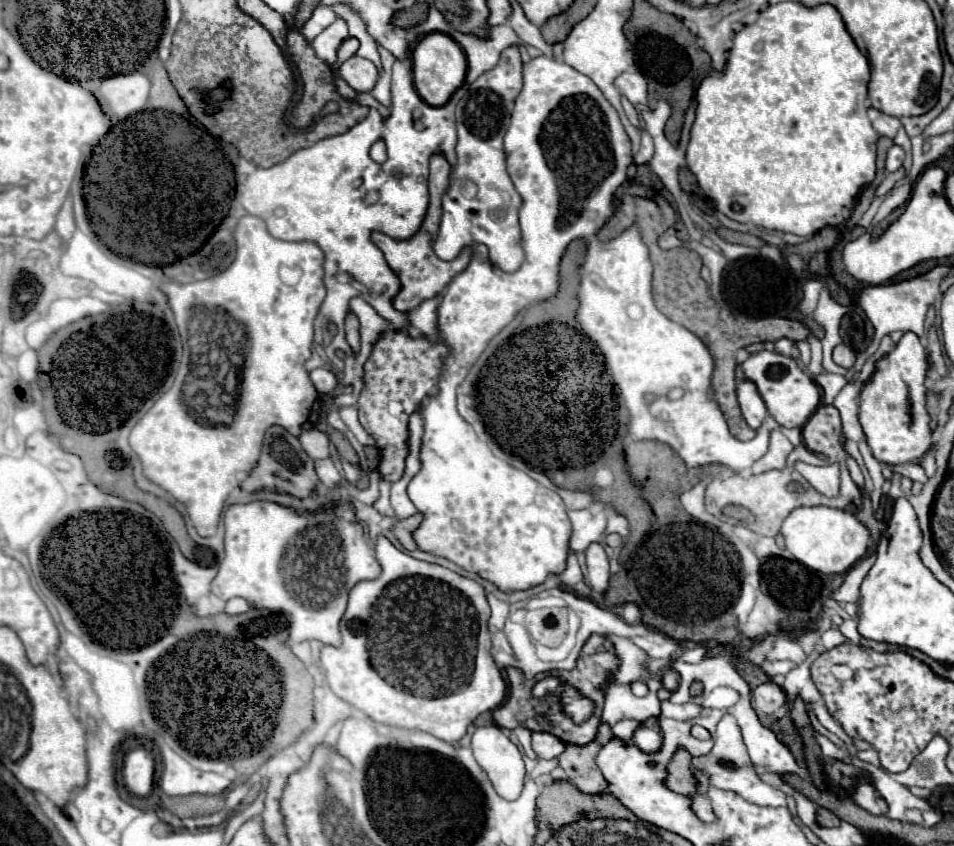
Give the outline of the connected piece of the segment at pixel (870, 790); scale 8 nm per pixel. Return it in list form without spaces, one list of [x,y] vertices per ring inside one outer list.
[[[860,781],[854,787],[852,799],[858,807],[866,809],[872,815],[886,815],[888,813],[888,805],[884,805],[884,797],[880,797],[880,793],[876,793],[876,787],[868,781]]]

